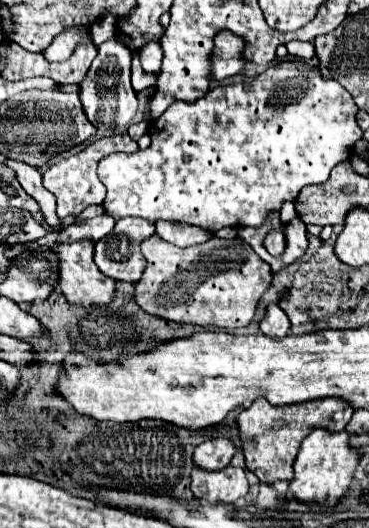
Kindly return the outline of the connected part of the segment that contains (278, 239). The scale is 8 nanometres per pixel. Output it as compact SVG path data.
M284 227L268 231L268 235L266 235L266 239L264 239L264 247L266 247L266 251L268 251L270 255L276 255L276 257L282 255L282 251L284 251L284 247L286 247Z

